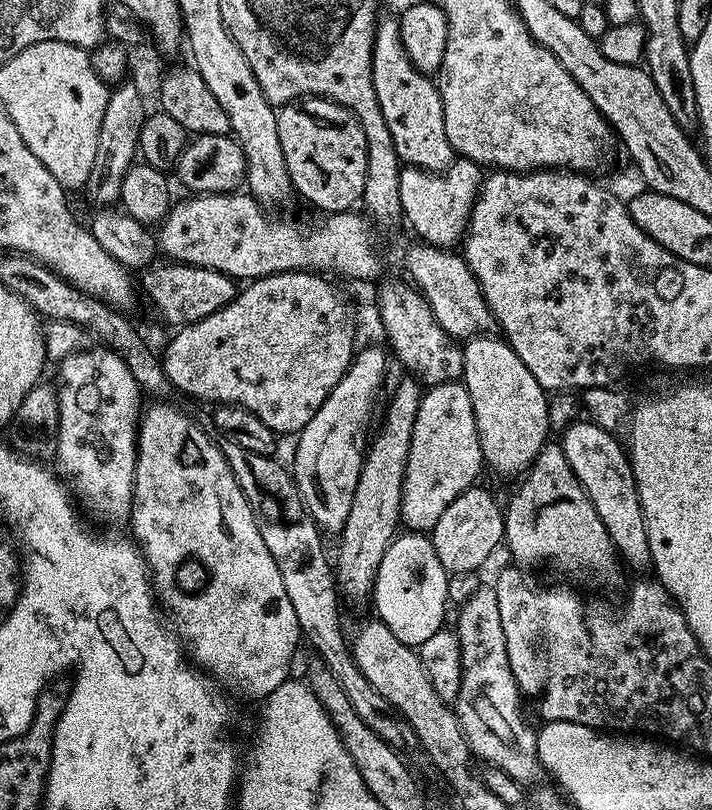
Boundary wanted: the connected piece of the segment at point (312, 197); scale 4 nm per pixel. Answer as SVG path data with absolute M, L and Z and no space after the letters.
M301 96L290 104L279 105L276 113L278 138L282 142L282 155L286 157L286 170L290 174L295 195L305 196L324 214L347 212L361 203L366 186L368 143L359 118L346 106L326 100L322 96Z

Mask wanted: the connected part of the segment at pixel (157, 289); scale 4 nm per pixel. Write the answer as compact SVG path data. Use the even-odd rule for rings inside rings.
M157 263L143 273L144 292L148 295L149 302L156 307L157 314L166 323L176 324L172 326L196 324L226 306L236 296L238 284L233 277L216 272L213 268L196 268L193 264L163 263Z

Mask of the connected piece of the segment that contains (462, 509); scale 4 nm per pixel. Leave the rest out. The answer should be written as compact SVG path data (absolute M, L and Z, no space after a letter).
M473 486L458 494L450 506L442 513L442 518L430 531L430 539L449 574L475 573L492 556L496 547L501 547L504 539L504 513L502 504L495 500L484 488Z

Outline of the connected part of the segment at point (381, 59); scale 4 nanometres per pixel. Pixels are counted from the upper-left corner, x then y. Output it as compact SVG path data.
M381 15L377 19L372 47L372 77L378 106L382 106L382 118L386 118L386 126L390 126L390 138L394 138L394 150L398 150L401 161L413 168L435 173L450 167L454 153L450 138L446 138L439 87L431 75L419 72L410 62L402 46L400 21L395 15Z

